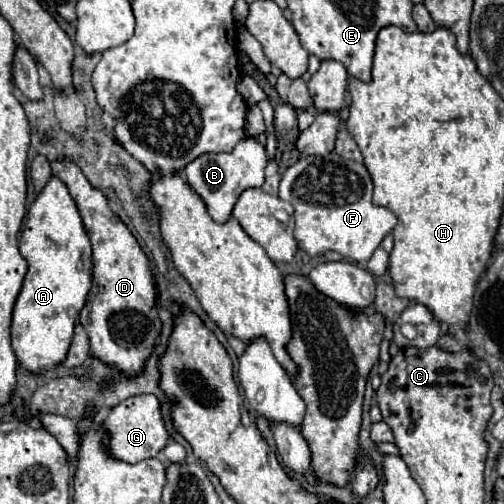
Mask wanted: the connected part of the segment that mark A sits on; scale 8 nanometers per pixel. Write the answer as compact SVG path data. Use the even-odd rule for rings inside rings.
M51 178L37 200L31 204L27 212L27 220L19 238L21 256L27 260L29 270L23 280L23 288L17 296L13 308L13 322L11 322L11 346L17 356L17 362L27 372L47 372L59 366L69 350L73 338L73 326L79 318L79 310L85 306L87 290L91 288L91 242L87 232L83 230L83 222L73 198L67 192L67 186L59 182L59 178Z

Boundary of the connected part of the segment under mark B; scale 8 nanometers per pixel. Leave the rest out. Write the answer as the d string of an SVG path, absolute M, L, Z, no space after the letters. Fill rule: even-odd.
M245 138L235 146L235 150L231 154L203 154L197 160L193 160L191 164L187 164L183 172L185 172L187 184L205 202L209 216L215 222L223 224L229 220L231 210L243 190L263 186L265 166L267 166L265 148L255 138Z

